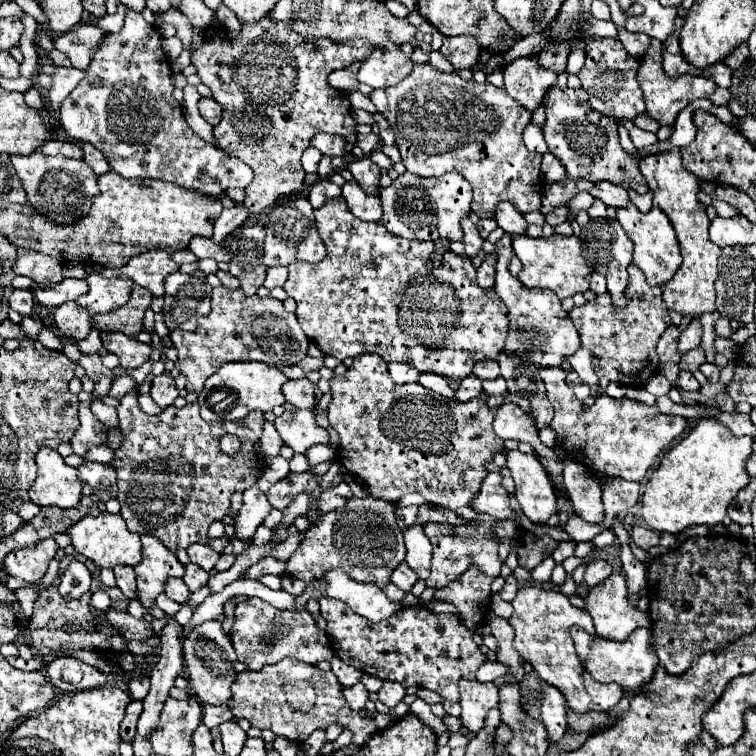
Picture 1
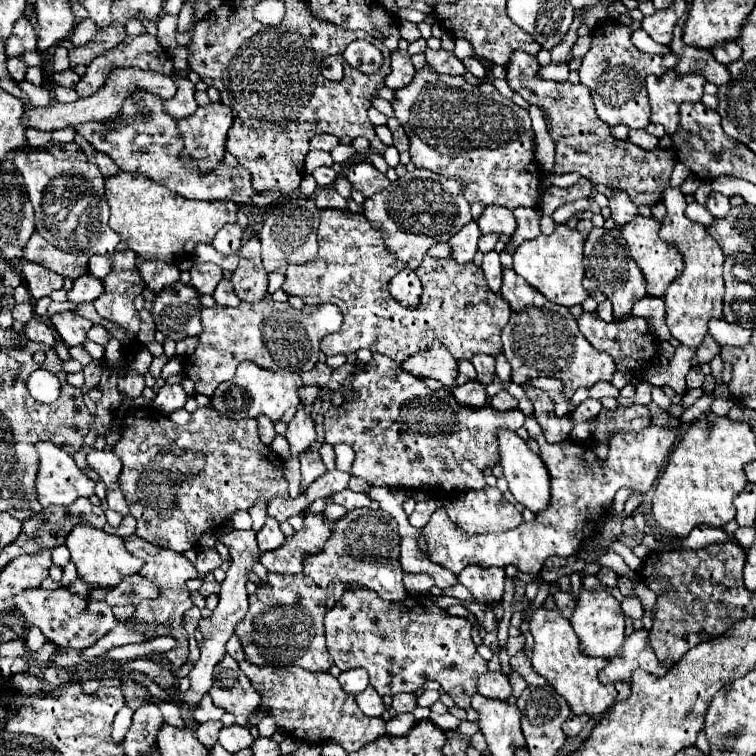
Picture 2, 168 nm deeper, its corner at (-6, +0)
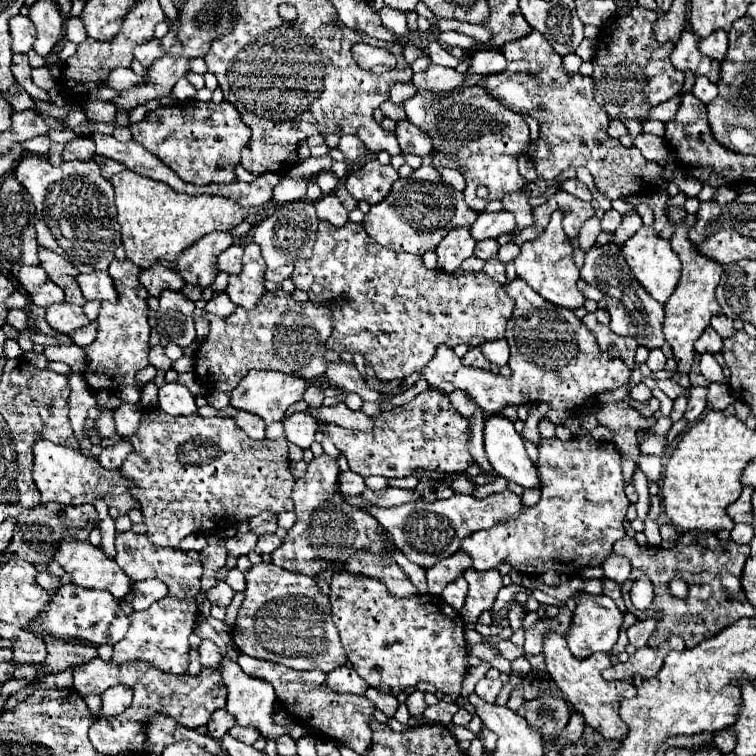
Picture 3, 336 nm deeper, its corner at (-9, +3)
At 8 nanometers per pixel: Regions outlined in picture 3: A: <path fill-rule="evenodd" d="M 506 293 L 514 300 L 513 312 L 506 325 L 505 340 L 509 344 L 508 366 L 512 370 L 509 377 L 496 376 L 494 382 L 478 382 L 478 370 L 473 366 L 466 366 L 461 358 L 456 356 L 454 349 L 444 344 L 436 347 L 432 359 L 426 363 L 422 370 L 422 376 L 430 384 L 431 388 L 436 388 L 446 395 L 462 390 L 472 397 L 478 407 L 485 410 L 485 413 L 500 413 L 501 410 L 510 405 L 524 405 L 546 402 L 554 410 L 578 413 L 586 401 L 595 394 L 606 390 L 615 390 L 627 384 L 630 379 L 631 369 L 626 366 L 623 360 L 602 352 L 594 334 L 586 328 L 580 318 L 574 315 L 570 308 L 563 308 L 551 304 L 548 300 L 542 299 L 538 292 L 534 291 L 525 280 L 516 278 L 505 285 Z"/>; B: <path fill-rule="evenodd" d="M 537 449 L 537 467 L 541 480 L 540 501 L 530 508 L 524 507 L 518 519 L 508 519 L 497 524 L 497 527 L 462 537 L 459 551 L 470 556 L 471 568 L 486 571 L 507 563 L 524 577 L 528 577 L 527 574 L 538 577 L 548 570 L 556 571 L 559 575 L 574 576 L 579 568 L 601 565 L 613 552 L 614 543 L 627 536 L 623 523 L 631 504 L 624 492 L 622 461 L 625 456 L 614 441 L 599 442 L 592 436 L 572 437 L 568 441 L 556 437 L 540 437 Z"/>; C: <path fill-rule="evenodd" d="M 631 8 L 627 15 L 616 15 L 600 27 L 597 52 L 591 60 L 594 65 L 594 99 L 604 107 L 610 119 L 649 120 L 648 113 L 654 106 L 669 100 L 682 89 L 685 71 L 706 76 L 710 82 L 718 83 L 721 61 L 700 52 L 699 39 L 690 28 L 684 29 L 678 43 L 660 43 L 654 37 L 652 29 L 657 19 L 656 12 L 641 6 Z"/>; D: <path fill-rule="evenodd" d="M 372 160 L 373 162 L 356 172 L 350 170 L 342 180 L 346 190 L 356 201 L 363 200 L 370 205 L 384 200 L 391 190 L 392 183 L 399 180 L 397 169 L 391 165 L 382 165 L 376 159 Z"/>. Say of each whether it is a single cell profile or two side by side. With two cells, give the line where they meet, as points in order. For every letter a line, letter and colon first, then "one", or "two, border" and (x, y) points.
A: one
B: one
C: two, border (675, 44), (669, 55), (669, 60), (682, 73)
D: one

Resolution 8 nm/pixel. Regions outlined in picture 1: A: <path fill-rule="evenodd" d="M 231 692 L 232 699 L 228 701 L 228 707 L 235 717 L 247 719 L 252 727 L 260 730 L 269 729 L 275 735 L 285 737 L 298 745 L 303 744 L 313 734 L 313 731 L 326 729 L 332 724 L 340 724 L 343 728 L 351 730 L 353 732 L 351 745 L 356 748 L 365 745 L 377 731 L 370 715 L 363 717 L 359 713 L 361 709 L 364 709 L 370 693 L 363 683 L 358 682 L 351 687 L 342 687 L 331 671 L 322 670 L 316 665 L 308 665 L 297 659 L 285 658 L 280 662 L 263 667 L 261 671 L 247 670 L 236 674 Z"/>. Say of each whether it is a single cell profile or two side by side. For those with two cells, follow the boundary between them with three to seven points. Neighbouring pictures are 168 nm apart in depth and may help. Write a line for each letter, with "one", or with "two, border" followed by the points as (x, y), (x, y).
A: two, border (343, 687), (341, 690), (343, 698), (358, 712)

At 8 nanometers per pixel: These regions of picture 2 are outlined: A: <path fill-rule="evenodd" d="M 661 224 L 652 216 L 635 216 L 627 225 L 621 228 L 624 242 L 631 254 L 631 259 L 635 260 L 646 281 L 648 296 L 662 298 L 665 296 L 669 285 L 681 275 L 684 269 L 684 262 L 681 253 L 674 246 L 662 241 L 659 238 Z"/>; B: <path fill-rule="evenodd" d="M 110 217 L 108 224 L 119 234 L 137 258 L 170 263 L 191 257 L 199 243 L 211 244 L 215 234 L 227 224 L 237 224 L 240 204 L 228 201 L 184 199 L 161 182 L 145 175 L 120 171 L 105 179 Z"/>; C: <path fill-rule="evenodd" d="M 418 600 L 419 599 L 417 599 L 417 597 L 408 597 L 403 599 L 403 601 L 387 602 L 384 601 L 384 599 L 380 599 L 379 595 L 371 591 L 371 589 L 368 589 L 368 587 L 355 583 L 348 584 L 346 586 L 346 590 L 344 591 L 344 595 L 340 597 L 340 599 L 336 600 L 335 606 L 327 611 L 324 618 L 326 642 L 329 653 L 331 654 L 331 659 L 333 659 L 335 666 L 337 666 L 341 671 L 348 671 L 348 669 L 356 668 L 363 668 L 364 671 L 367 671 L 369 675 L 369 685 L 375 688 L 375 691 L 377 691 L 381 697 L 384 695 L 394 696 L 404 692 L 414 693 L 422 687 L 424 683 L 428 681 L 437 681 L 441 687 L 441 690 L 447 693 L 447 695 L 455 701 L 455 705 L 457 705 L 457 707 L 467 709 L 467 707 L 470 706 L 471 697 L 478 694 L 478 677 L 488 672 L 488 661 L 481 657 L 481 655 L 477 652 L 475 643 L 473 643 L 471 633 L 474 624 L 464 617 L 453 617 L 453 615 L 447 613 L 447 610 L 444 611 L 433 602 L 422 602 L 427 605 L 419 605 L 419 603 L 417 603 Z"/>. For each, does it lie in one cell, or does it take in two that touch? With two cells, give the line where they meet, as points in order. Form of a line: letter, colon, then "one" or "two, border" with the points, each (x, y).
A: one
B: one
C: one

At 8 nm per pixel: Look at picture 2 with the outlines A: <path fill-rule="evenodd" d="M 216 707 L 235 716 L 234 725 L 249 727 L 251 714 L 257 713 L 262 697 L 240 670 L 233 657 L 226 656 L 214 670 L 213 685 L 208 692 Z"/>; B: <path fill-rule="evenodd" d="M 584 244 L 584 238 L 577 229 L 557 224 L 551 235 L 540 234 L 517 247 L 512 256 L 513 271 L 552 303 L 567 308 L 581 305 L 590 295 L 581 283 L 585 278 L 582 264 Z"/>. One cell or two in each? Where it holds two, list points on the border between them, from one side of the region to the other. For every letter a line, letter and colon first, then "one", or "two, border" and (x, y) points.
A: one
B: one

